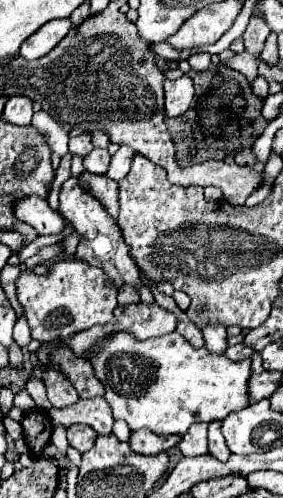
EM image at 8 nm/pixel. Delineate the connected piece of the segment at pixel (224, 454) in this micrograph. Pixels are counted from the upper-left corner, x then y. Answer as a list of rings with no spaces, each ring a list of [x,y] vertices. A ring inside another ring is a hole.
[[[213,421],[209,423],[209,455],[213,455],[219,461],[229,459],[231,451],[225,447],[225,439],[221,435],[221,423]]]

